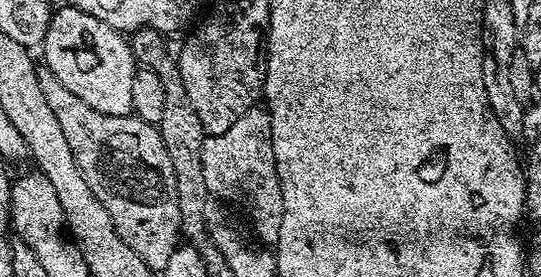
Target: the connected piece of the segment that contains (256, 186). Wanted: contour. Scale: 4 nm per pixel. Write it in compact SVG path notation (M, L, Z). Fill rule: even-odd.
M267 108L246 111L246 115L242 115L242 119L235 121L227 131L222 131L222 135L205 136L202 175L206 175L206 187L213 198L232 207L237 205L252 220L255 236L265 246L275 246L282 231L284 200L274 159L272 120Z

